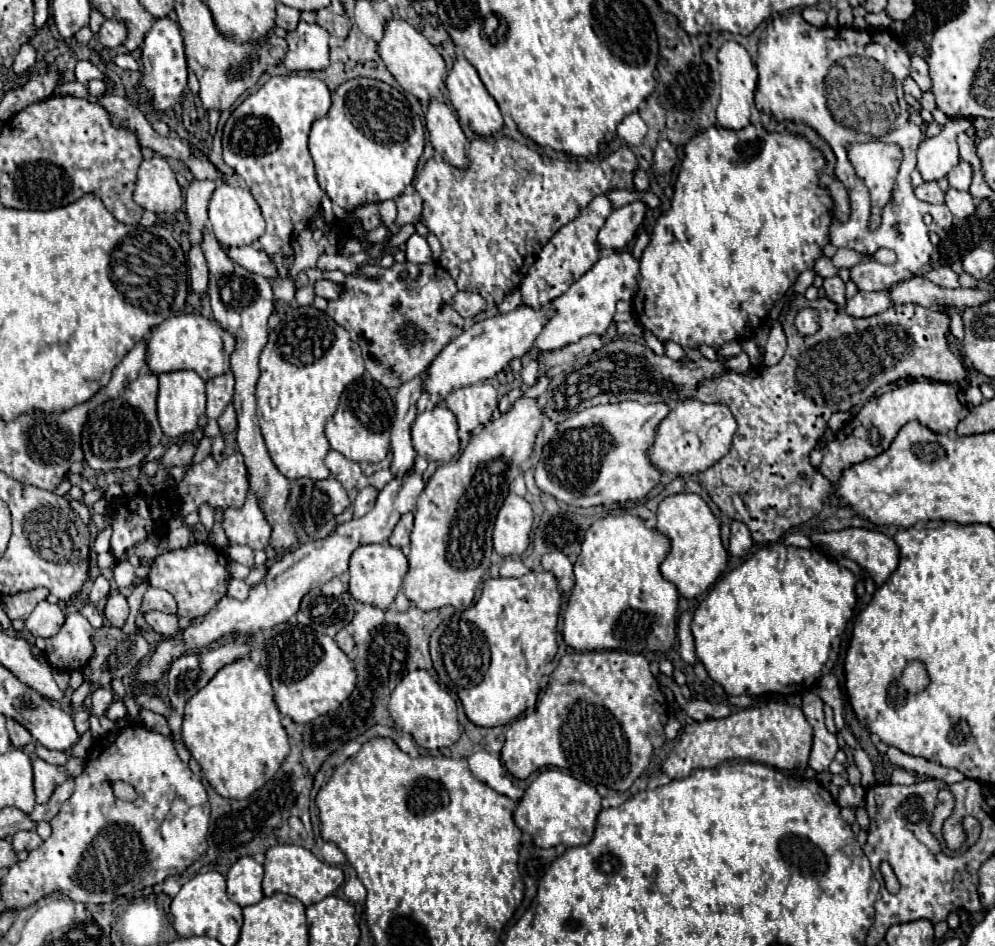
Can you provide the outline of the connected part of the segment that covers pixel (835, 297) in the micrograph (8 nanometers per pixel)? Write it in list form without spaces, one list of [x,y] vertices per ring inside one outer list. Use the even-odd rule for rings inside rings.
[[[840,276],[826,278],[824,280],[824,290],[826,290],[826,296],[832,302],[836,302],[840,308],[846,306],[846,284],[840,280]]]

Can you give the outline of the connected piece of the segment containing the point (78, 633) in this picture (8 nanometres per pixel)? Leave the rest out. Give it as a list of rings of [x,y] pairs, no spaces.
[[[70,612],[60,632],[48,640],[48,646],[44,650],[48,662],[54,668],[66,668],[66,670],[84,668],[94,652],[90,640],[92,634],[94,628],[82,614]]]

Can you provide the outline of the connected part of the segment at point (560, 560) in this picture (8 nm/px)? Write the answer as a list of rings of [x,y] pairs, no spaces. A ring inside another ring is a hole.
[[[550,552],[542,558],[542,568],[552,572],[558,580],[558,588],[562,592],[570,592],[574,586],[574,572],[572,562],[562,552]]]

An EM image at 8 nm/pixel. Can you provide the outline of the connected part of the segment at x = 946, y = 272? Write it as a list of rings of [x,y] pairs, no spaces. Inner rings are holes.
[[[947,265],[932,269],[927,274],[924,274],[934,284],[939,286],[946,286],[946,288],[958,288],[960,286],[959,275],[950,269]]]

